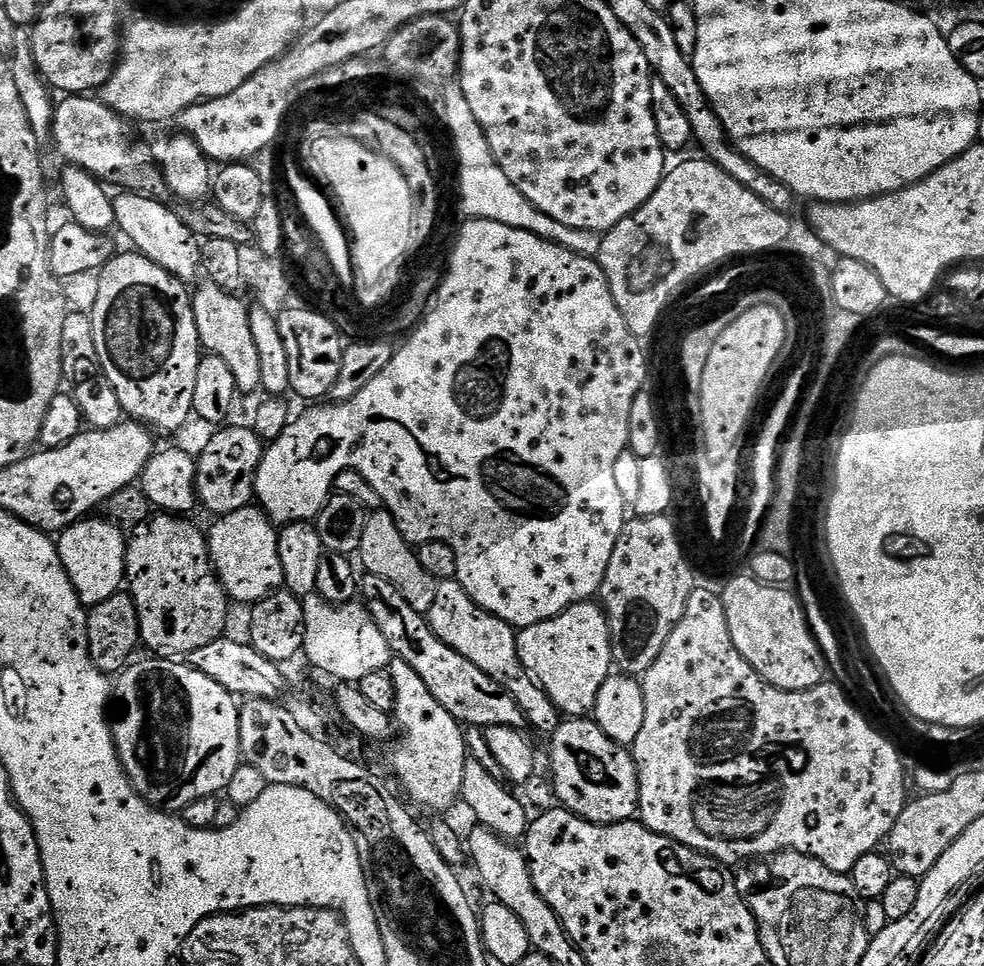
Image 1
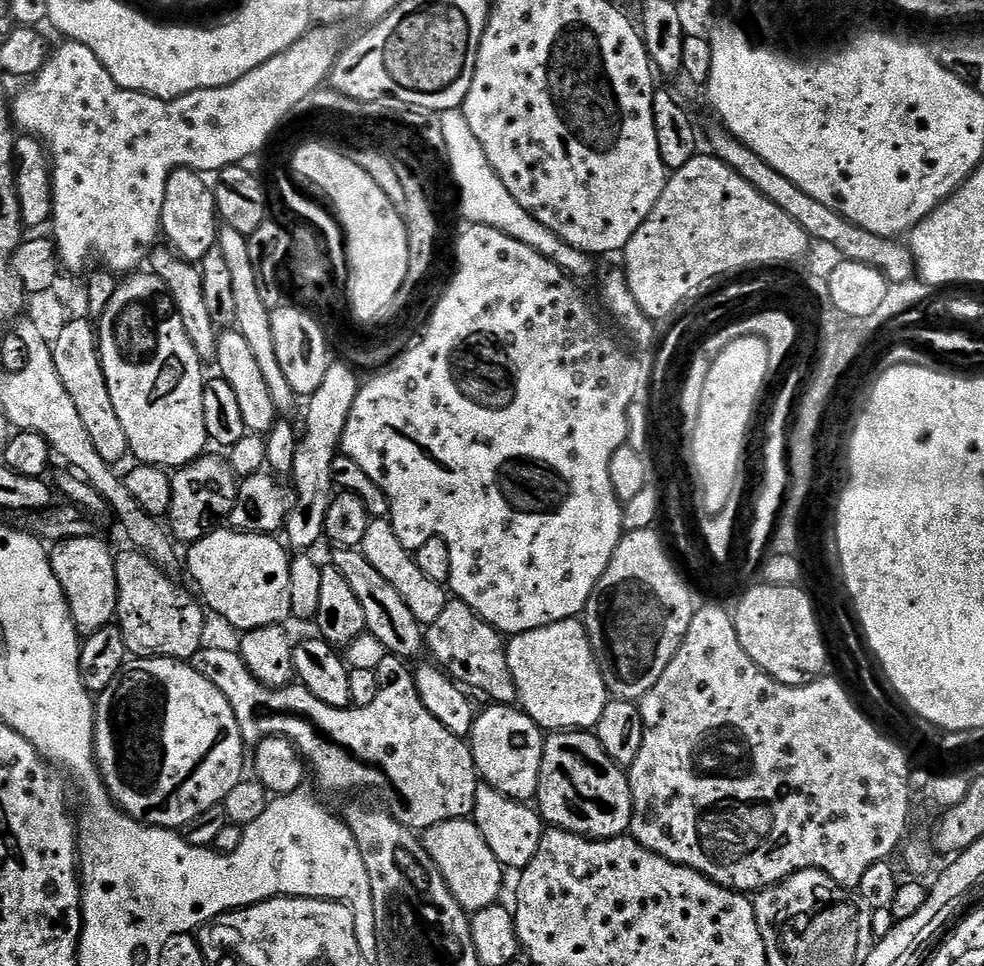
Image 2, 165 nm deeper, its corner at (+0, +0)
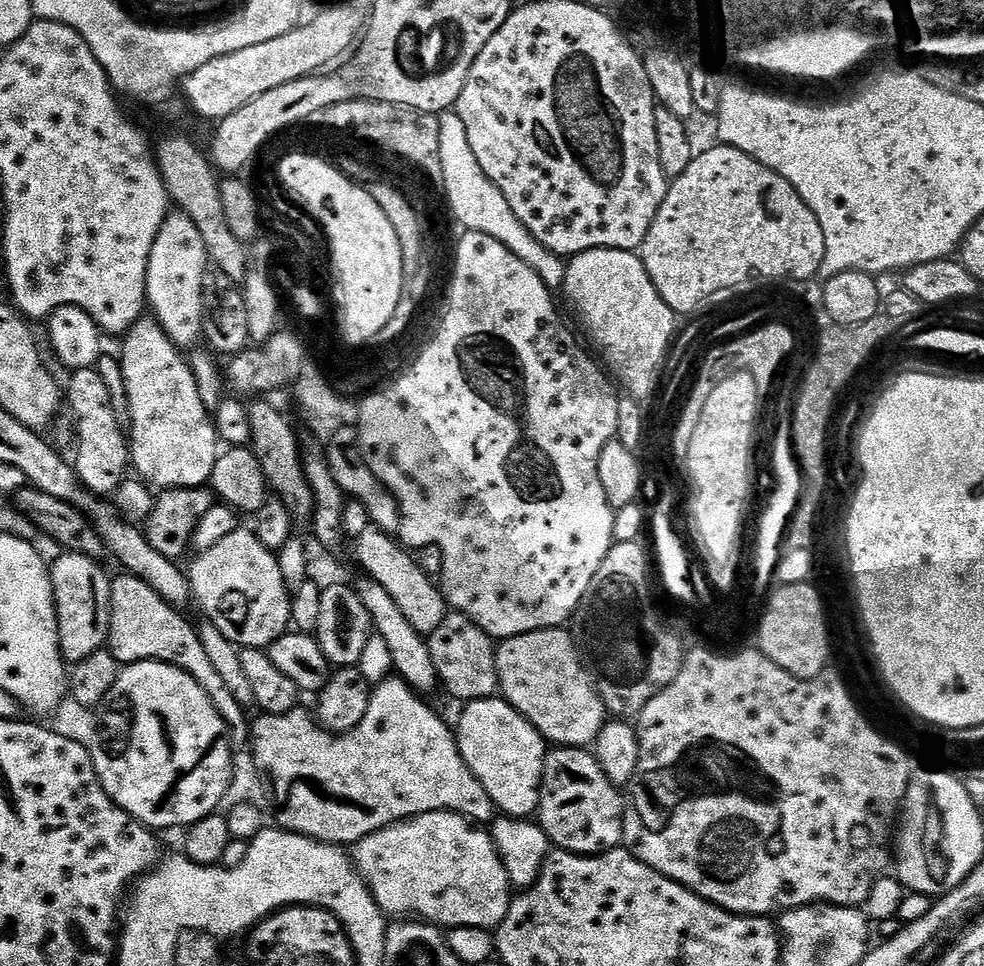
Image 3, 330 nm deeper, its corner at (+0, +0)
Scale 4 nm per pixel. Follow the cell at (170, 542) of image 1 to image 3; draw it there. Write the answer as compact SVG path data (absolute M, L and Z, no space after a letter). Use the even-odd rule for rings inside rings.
M120 574L112 580L112 613L108 631L107 649L122 665L137 664L139 660L160 660L181 668L190 678L194 678L206 690L214 702L218 714L222 714L229 744L233 749L244 750L250 744L249 713L230 694L226 681L214 670L206 650L202 647L199 631L184 617L183 611L170 607L153 588L146 586L136 576Z

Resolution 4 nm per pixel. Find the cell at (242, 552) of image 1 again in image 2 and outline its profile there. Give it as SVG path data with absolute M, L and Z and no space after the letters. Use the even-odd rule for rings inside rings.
M221 526L187 549L186 572L188 568L199 599L209 613L217 612L230 627L240 628L241 633L271 624L283 625L284 619L291 617L292 562L289 549L276 539L272 534L238 532L231 526Z

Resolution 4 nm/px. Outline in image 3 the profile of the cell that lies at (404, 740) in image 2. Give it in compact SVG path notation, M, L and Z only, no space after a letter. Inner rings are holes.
M389 674L385 680L381 680L373 687L370 706L366 710L366 718L362 718L362 722L358 722L358 726L349 732L339 734L327 732L325 728L321 728L317 724L316 717L311 711L303 712L303 707L300 706L297 706L292 712L277 716L257 715L257 720L255 717L250 724L250 751L258 770L266 777L268 796L273 802L275 812L275 823L285 832L297 832L327 844L341 846L355 846L362 838L382 830L386 826L397 824L400 820L409 820L412 816L421 816L427 812L457 812L458 815L468 817L477 825L487 825L494 816L494 805L490 794L486 794L482 782L478 782L478 778L474 778L470 766L466 766L456 745L455 731L424 700L427 699L421 698L406 681L395 674Z

